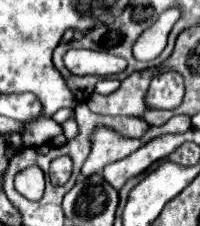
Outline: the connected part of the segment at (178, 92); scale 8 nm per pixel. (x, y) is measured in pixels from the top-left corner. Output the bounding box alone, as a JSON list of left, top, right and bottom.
[146,73,184,109]

